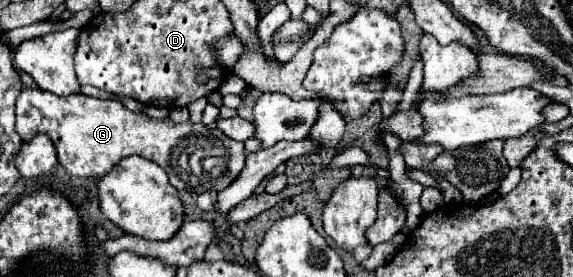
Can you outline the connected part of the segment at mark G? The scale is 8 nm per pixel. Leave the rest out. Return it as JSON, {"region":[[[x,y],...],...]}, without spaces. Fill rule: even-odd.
{"region":[[[24,88],[16,100],[18,134],[24,142],[34,138],[36,132],[48,134],[58,152],[58,162],[72,176],[98,176],[108,174],[122,158],[142,156],[162,166],[176,190],[204,194],[208,190],[222,192],[230,186],[244,168],[246,150],[244,142],[236,142],[222,134],[216,126],[194,122],[176,124],[170,118],[152,120],[142,112],[130,112],[120,102],[100,100],[86,94],[56,96],[44,90]],[[182,142],[182,150],[174,150]]]}

